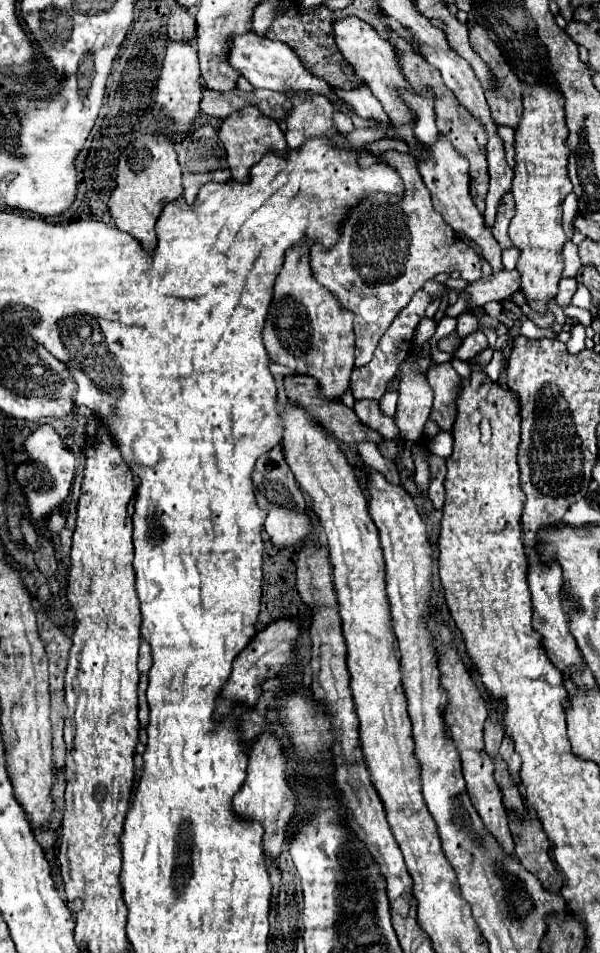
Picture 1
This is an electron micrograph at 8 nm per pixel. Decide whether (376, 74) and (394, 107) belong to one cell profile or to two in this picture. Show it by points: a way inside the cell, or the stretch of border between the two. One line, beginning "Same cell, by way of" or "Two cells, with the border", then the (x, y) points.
Same cell, by way of (380, 91)

